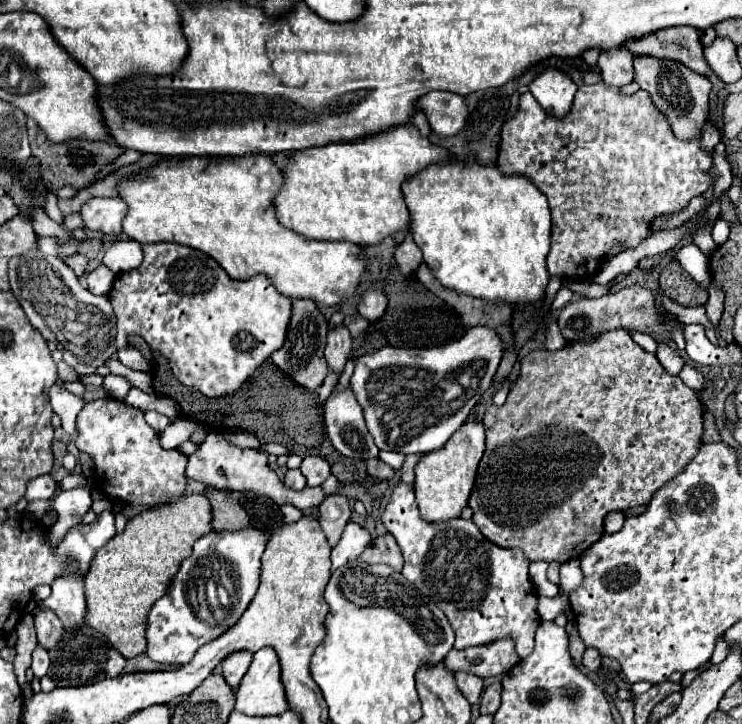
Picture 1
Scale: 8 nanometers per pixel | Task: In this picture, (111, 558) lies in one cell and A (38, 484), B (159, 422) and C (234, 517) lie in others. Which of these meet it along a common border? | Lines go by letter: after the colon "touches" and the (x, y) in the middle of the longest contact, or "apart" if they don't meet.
A: apart
B: apart
C: touches (210, 509)

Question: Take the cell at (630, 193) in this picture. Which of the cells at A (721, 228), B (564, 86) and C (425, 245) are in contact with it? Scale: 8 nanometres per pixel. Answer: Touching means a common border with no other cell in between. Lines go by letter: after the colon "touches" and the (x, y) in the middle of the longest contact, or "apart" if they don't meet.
A: apart
B: touches (547, 112)
C: touches (548, 207)

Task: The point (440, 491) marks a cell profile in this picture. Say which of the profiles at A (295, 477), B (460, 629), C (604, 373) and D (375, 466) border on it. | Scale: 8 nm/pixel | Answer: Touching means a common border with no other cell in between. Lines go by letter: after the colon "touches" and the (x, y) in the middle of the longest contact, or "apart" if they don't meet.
A: apart
B: touches (422, 516)
C: touches (479, 459)
D: apart

